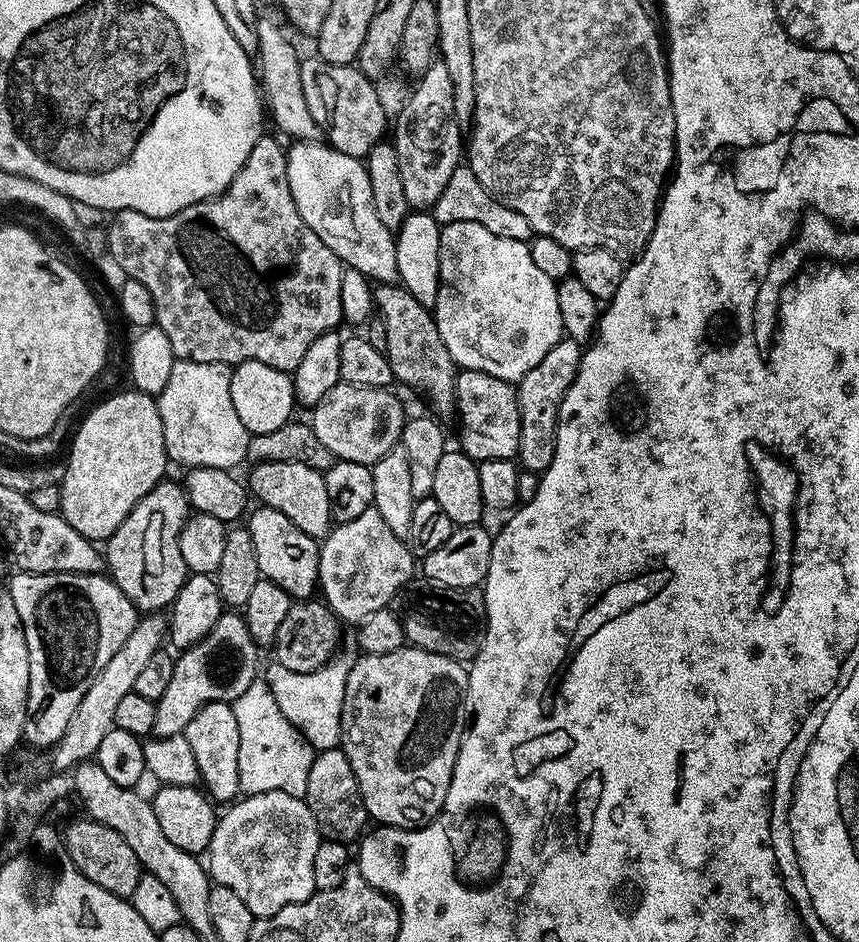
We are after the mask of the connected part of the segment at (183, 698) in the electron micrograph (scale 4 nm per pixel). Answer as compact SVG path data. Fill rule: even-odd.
M236 610L225 611L218 618L214 630L210 630L210 634L206 634L206 638L202 638L194 646L183 649L175 657L174 675L171 676L169 685L162 693L162 698L155 700L152 736L159 738L181 735L185 726L190 722L190 718L194 718L194 714L198 714L198 710L202 710L202 706L206 706L210 702L231 701L242 690L246 690L250 686L250 682L254 682L258 678L256 652L258 652L258 645L254 642L243 615Z

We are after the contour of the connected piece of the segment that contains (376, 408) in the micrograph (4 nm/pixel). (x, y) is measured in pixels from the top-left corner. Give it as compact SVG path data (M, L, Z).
M343 382L336 384L334 390L311 409L310 416L314 434L318 434L318 439L334 453L337 461L349 460L369 466L399 445L406 419L404 408L392 390Z

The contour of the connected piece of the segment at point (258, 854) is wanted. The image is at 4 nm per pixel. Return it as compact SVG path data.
M270 790L266 794L237 799L229 808L232 809L225 816L223 813L217 819L214 838L210 838L206 853L209 877L216 884L226 886L226 890L234 890L234 894L246 902L254 918L273 916L282 910L282 906L306 902L306 898L317 891L314 886L314 853L318 851L322 839L322 829L316 823L316 815L309 808L307 799L294 794L282 794L282 790Z

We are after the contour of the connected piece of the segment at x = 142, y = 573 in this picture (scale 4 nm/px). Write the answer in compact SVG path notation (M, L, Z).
M165 478L138 501L126 522L106 542L107 575L141 613L156 614L167 609L190 575L186 562L182 562L182 550L178 550L180 531L189 515L183 483Z

